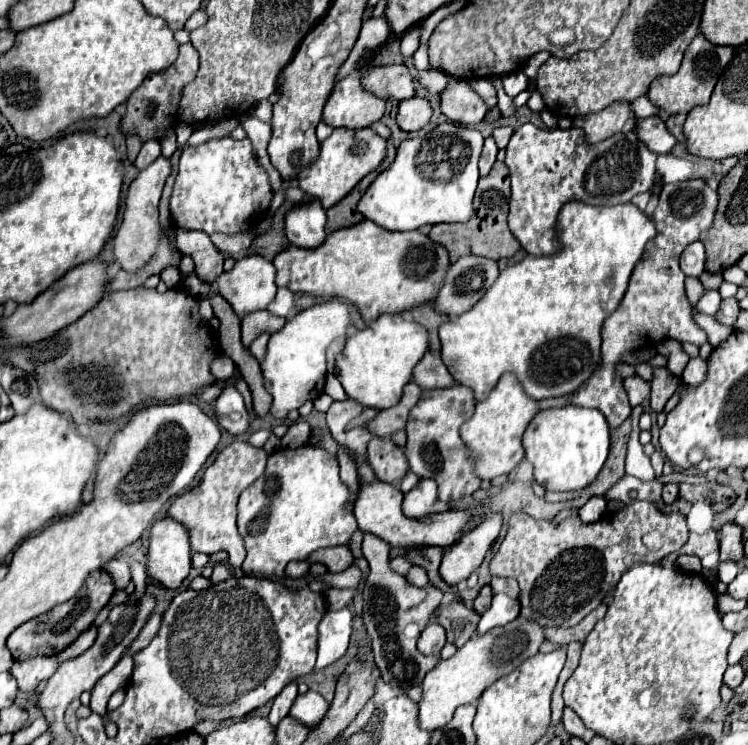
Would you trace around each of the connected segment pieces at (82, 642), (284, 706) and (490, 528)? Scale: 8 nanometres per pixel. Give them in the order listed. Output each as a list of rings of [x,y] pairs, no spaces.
[[[92,625],[86,633],[82,633],[82,637],[78,637],[70,647],[66,647],[64,651],[60,651],[60,653],[56,655],[58,663],[64,663],[64,661],[68,661],[68,659],[74,659],[74,657],[82,655],[82,653],[96,641],[96,633],[98,633],[98,629]]]
[[[294,681],[294,683],[288,683],[288,685],[282,689],[282,693],[274,699],[274,705],[272,705],[270,715],[268,715],[268,721],[270,721],[272,725],[278,725],[280,719],[284,719],[284,717],[288,715],[290,707],[292,707],[292,703],[294,703],[294,699],[296,699],[296,695],[298,695],[298,683],[296,683],[296,681]]]
[[[490,515],[486,517],[478,527],[464,533],[460,541],[456,541],[452,547],[446,549],[440,565],[440,577],[448,585],[458,585],[466,581],[482,563],[486,551],[498,537],[498,531],[502,527],[502,515]]]

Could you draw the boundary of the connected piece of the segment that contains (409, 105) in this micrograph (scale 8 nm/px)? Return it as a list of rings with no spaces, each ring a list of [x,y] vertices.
[[[412,97],[398,103],[398,127],[402,131],[420,131],[432,117],[432,107],[426,99]]]

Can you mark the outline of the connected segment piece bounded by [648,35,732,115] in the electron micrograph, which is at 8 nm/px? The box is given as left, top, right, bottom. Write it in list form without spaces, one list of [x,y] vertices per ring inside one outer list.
[[[696,35],[692,39],[692,43],[686,49],[686,55],[682,59],[680,71],[670,75],[670,77],[658,77],[648,91],[648,99],[666,115],[678,115],[678,113],[688,113],[690,109],[698,107],[698,105],[706,105],[710,101],[712,89],[720,77],[720,73],[724,71],[724,67],[728,65],[728,61],[732,59],[732,47],[718,47],[712,45],[710,41],[706,41],[702,35]]]

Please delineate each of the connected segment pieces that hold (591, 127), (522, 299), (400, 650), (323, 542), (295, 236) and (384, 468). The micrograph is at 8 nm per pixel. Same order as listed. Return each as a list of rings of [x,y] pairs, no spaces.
[[[622,101],[622,103],[614,103],[606,107],[604,111],[576,117],[572,119],[572,125],[580,127],[584,131],[586,143],[594,145],[594,143],[600,143],[602,139],[608,139],[608,135],[632,131],[636,125],[636,117],[630,111],[628,103]]]
[[[580,201],[566,203],[562,213],[558,213],[554,231],[558,237],[556,253],[546,257],[526,255],[516,265],[506,267],[470,311],[440,325],[442,359],[454,381],[474,391],[476,401],[486,399],[504,373],[514,373],[526,395],[536,401],[578,389],[600,361],[600,329],[604,319],[620,305],[634,265],[640,261],[646,243],[656,235],[652,219],[632,203],[612,207],[594,207]]]
[[[364,535],[362,553],[370,563],[370,575],[364,581],[364,625],[368,637],[372,639],[374,661],[382,673],[384,683],[390,683],[396,689],[404,689],[408,685],[420,685],[424,675],[438,663],[436,657],[426,657],[418,653],[416,641],[422,629],[428,625],[432,613],[444,601],[444,593],[432,583],[426,587],[412,587],[406,579],[390,569],[390,547],[382,543],[376,535]]]
[[[302,445],[298,449],[278,449],[268,457],[268,465],[262,477],[242,491],[238,501],[238,533],[248,551],[242,571],[254,571],[264,575],[284,577],[284,567],[290,561],[306,561],[306,557],[324,547],[346,545],[358,523],[352,513],[346,511],[346,501],[350,493],[348,487],[338,477],[338,463],[332,455],[316,445]]]
[[[308,199],[292,207],[284,219],[284,233],[292,245],[314,249],[326,239],[326,211],[318,199]]]
[[[376,435],[368,443],[366,461],[374,469],[376,477],[386,483],[402,481],[402,477],[408,471],[408,459],[404,451],[398,445],[394,445],[390,439]]]

